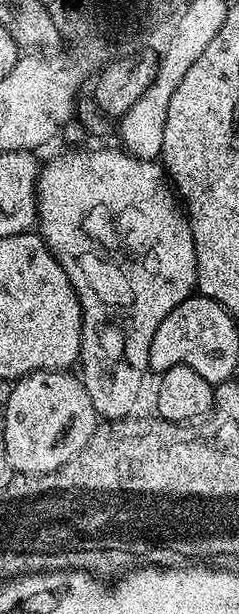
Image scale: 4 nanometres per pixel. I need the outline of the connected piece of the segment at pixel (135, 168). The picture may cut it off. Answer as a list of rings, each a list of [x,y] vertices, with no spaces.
[[[99,147],[96,151],[67,151],[56,159],[42,164],[39,173],[39,183],[35,186],[35,202],[37,204],[37,231],[43,236],[47,247],[55,255],[55,259],[65,269],[69,281],[79,298],[83,314],[83,333],[81,349],[79,350],[78,366],[83,367],[81,378],[89,397],[93,401],[93,409],[100,420],[126,419],[132,414],[131,403],[139,399],[139,390],[143,387],[143,374],[148,374],[149,345],[153,345],[153,333],[157,333],[157,325],[181,305],[196,290],[197,257],[193,245],[191,220],[187,218],[169,176],[162,166],[153,159],[139,159],[126,149],[115,147]]]

